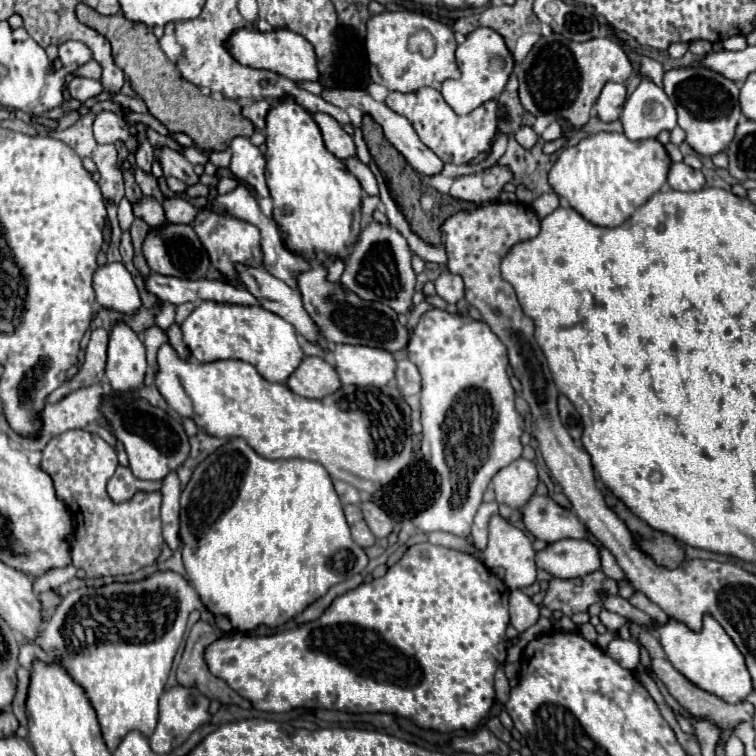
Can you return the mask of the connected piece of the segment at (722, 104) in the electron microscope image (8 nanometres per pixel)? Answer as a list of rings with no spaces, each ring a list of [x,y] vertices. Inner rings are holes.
[[[706,66],[672,68],[664,74],[664,92],[674,104],[678,112],[678,126],[686,132],[686,142],[694,152],[714,156],[730,144],[740,118],[736,82]]]

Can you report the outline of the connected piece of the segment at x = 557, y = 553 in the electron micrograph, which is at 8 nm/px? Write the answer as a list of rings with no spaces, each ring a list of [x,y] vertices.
[[[558,540],[550,544],[546,550],[536,552],[536,564],[538,568],[544,568],[556,578],[576,578],[600,570],[600,550],[590,540]]]

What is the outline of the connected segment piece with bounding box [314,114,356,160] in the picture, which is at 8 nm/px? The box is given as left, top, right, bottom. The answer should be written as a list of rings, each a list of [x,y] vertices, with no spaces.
[[[314,114],[316,124],[320,126],[320,132],[324,136],[326,148],[340,160],[348,160],[356,154],[356,144],[350,134],[342,130],[342,126],[328,114]]]

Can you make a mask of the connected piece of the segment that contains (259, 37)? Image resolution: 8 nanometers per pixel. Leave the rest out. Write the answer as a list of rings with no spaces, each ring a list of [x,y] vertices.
[[[242,28],[230,36],[230,40],[226,42],[226,48],[232,52],[232,56],[240,64],[246,64],[252,68],[272,70],[272,72],[278,72],[296,82],[304,82],[304,80],[318,82],[318,78],[320,78],[318,58],[316,58],[312,44],[308,40],[304,40],[304,36],[290,32],[286,28],[272,30],[272,32],[258,32],[254,28]]]

